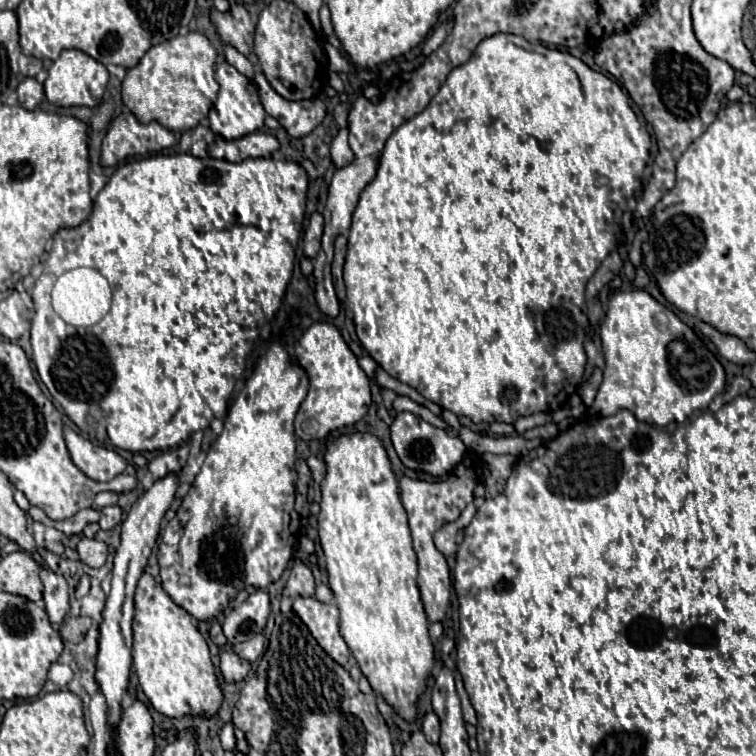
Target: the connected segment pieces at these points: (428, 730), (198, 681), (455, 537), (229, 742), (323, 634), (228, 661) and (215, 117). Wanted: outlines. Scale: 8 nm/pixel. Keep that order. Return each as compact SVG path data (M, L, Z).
M428 712L422 720L422 732L426 736L426 740L430 744L438 744L438 738L440 738L440 722L438 722L438 716L434 712Z
M142 574L136 596L134 618L134 668L140 688L150 704L164 716L178 718L184 714L212 716L220 708L222 690L218 686L214 666L210 660L208 644L192 622L192 616L164 592L162 584L150 574Z
M484 497L476 498L474 502L464 509L464 512L460 514L458 520L442 526L442 528L434 534L434 544L436 544L436 548L438 548L444 556L454 556L454 554L456 554L456 550L458 550L458 546L460 546L460 542L462 542L462 536L464 536L464 528L466 528L466 524L474 518L474 514L476 514L478 510L479 504L477 501L482 503L484 500Z
M226 722L226 726L222 726L222 730L220 730L220 742L222 742L224 750L234 750L236 738L234 738L234 726L232 726L232 722Z
M314 596L294 600L294 612L308 626L316 642L324 648L324 652L334 658L340 666L346 666L350 660L350 648L338 630L338 608L334 604L322 604Z
M220 648L220 670L226 682L242 682L250 672L250 664L238 658L230 648Z
M222 62L222 64L216 68L214 78L216 78L216 82L220 84L218 98L216 98L216 102L212 104L210 114L208 114L210 128L214 130L214 134L222 136L224 140L236 140L236 138L242 138L242 136L246 136L246 134L252 134L252 132L260 130L260 128L264 126L266 112L264 112L264 108L262 108L258 90L256 90L256 86L252 84L252 80L248 80L244 74L240 74L240 72L238 72L234 66L230 66L228 62Z

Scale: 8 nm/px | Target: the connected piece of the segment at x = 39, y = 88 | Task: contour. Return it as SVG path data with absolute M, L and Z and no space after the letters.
M26 78L16 92L18 92L20 106L24 106L26 110L34 110L44 98L44 86L36 78Z

